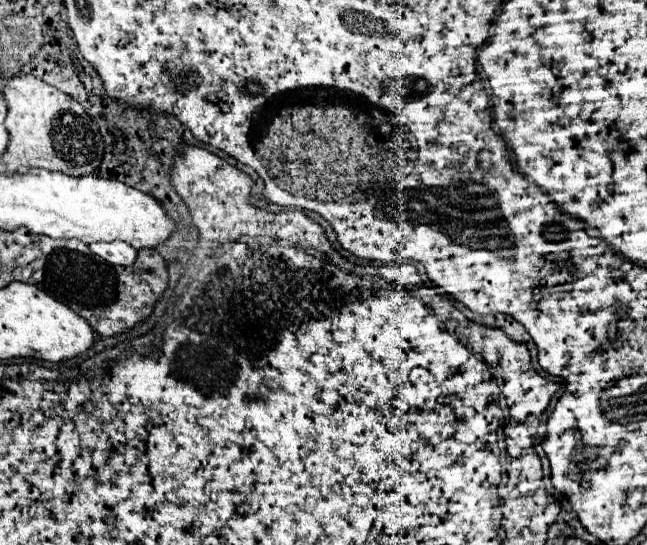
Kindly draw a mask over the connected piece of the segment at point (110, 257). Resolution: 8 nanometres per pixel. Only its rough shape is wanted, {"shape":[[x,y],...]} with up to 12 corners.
{"shape":[[124,241],[92,243],[90,251],[112,265],[132,265],[136,249]]}

